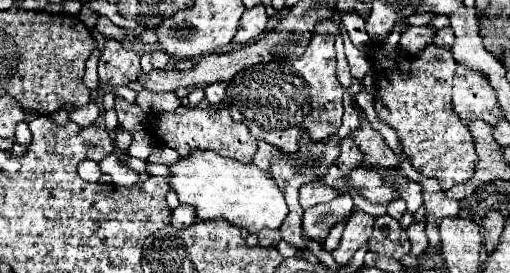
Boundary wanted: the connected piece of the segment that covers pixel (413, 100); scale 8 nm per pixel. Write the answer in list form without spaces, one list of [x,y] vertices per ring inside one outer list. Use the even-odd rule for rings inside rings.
[[[372,44],[368,54],[374,74],[378,74],[376,114],[396,130],[402,150],[408,154],[412,166],[424,178],[436,178],[444,192],[454,184],[468,182],[476,170],[478,154],[470,130],[466,130],[466,124],[454,114],[454,110],[450,110],[452,76],[456,70],[450,50],[430,44],[420,58],[406,56],[400,50],[394,50],[394,54],[386,58],[380,46]]]

